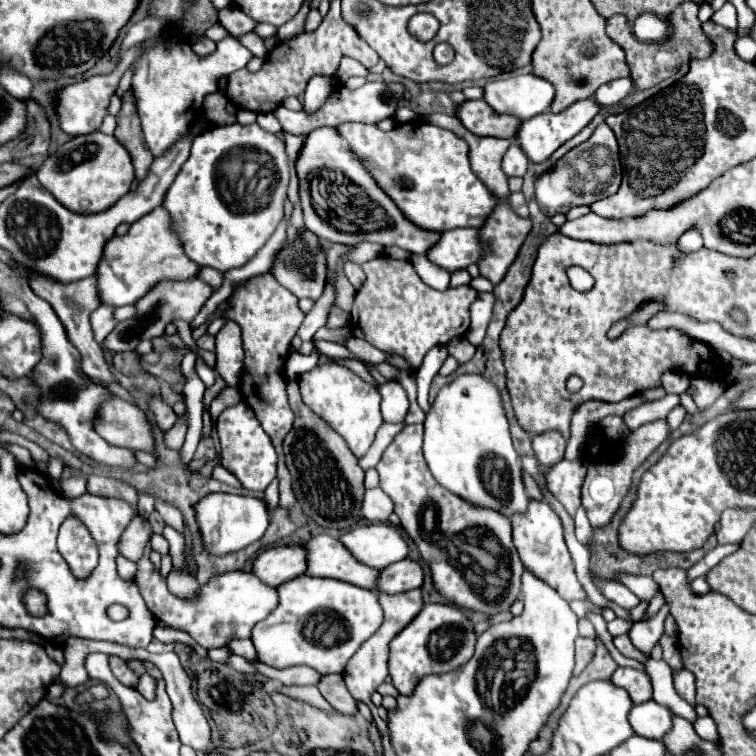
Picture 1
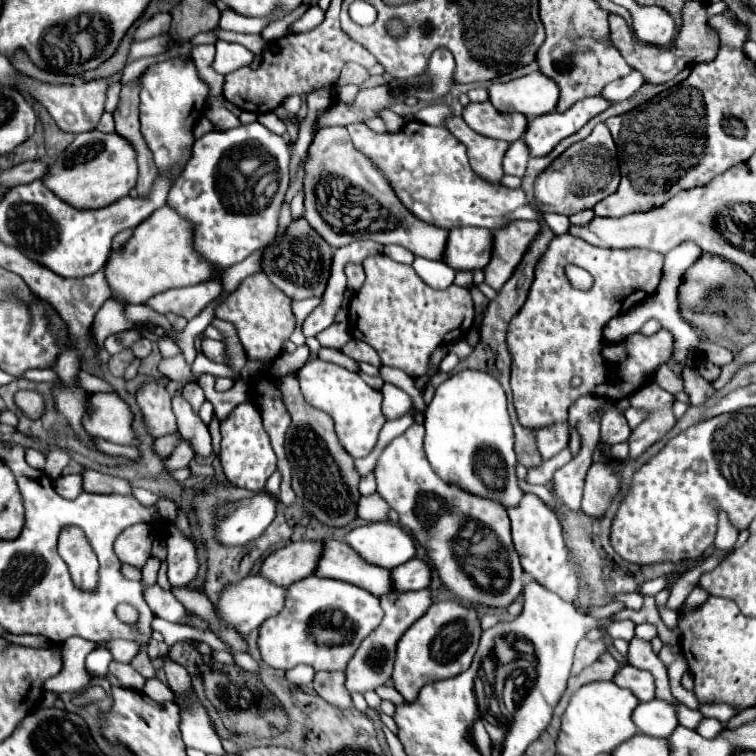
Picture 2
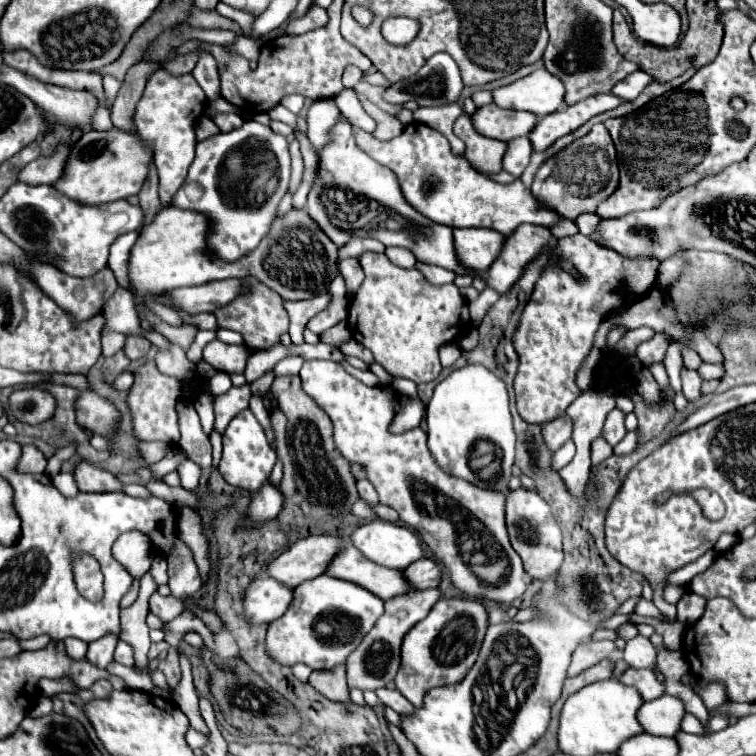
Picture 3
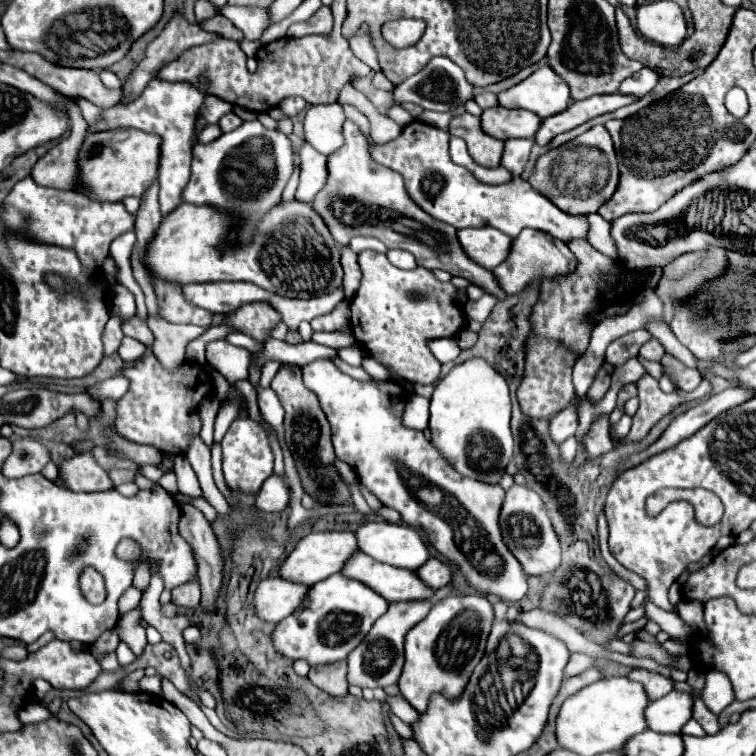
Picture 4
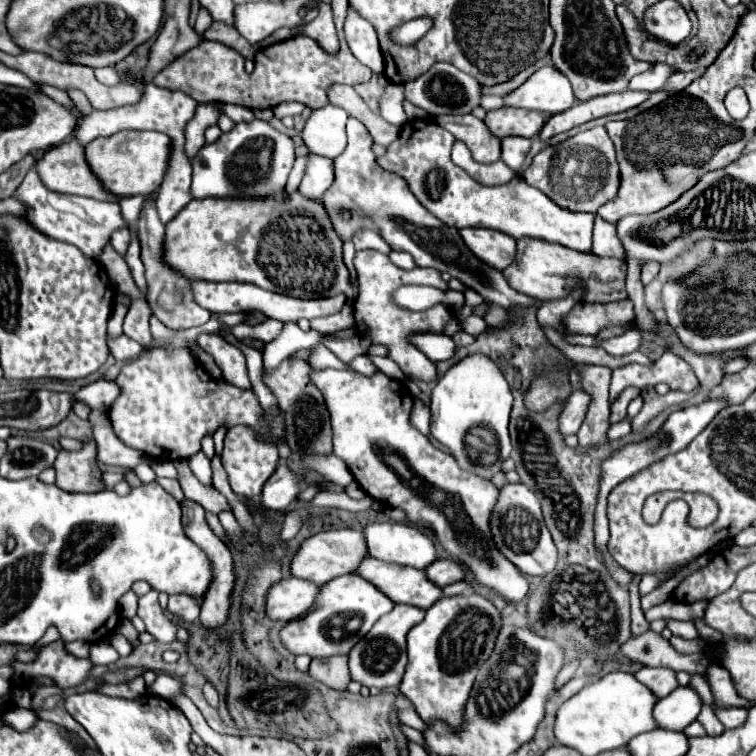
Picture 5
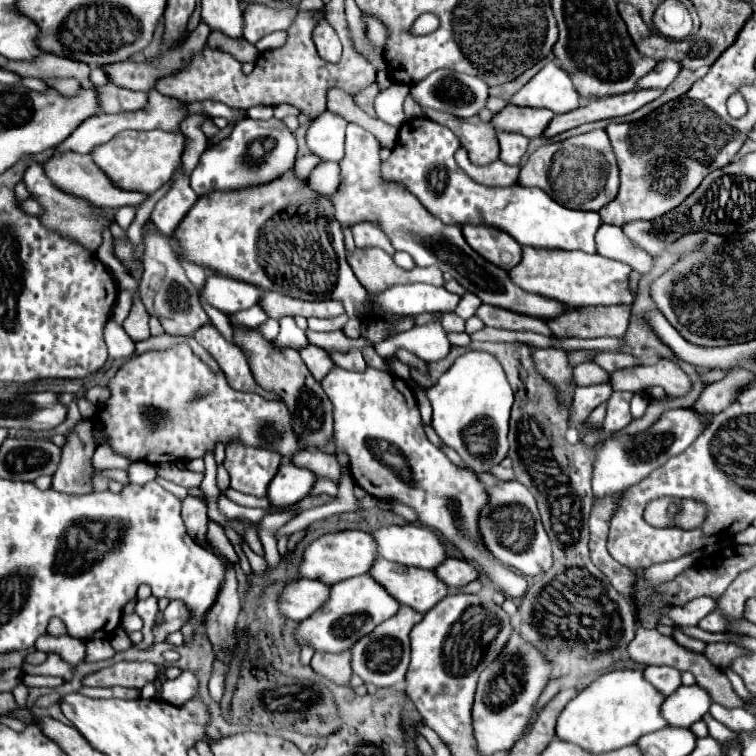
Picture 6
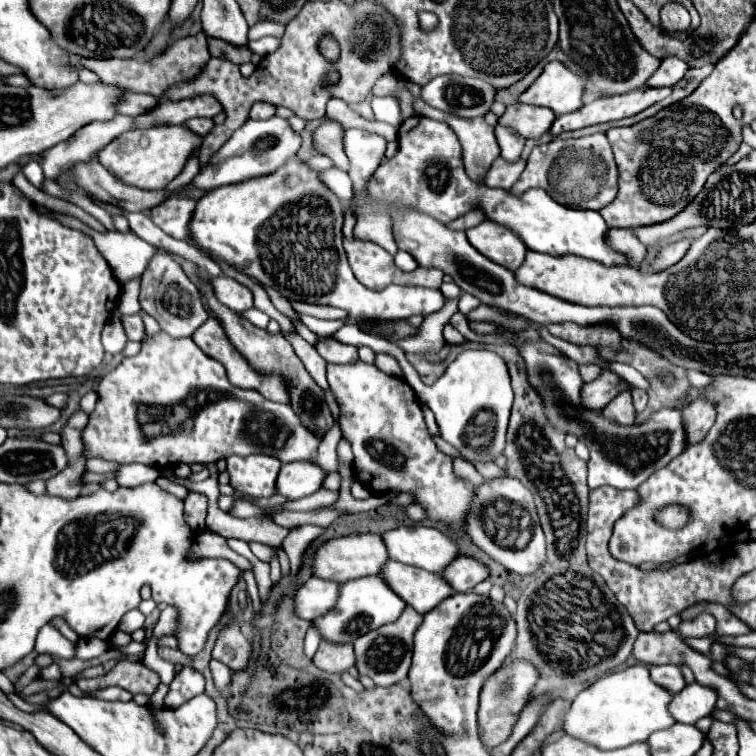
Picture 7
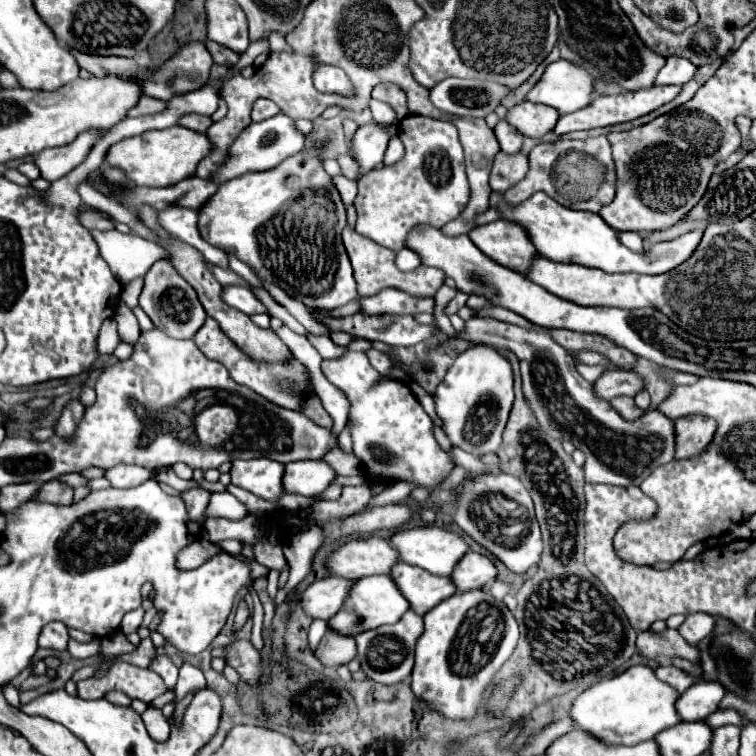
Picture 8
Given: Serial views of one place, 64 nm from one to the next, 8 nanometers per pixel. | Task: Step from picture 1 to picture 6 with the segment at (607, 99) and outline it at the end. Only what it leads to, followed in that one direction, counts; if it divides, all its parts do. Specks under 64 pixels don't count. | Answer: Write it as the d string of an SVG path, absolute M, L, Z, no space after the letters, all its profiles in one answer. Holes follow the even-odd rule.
M662 60L648 76L640 80L640 88L668 88L680 74L680 70L682 64L678 64L676 60Z

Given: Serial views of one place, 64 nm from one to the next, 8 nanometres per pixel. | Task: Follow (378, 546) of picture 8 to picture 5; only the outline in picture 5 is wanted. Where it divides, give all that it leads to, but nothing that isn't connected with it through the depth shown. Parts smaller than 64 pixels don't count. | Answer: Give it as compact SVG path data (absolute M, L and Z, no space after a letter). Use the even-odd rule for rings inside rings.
M344 528L344 530L330 530L330 532L320 532L316 536L310 536L298 550L298 554L294 556L292 564L290 564L290 572L296 578L302 580L310 580L318 586L344 576L344 574L354 574L358 570L358 566L362 564L362 560L368 556L366 552L366 538L362 530L352 530L352 528Z

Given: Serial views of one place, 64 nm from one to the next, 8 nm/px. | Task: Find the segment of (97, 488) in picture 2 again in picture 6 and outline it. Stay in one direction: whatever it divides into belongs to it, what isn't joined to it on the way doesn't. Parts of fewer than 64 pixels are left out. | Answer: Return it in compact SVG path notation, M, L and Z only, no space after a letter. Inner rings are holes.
M84 418L66 436L62 460L52 476L52 488L64 494L88 494L92 490L94 468L90 464L96 446L92 440L92 422Z

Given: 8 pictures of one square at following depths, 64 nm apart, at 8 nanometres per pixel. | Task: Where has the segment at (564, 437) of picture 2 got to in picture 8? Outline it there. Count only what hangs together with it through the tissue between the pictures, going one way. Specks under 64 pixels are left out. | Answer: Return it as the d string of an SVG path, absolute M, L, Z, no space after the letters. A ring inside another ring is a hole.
M608 370L594 382L594 392L604 400L612 400L614 396L636 396L642 390L646 390L646 380L636 370Z

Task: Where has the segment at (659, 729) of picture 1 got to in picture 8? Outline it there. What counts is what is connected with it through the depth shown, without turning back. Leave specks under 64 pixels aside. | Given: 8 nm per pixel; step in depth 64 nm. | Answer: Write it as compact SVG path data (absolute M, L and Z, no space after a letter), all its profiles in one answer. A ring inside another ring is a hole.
M700 680L690 686L678 700L678 714L686 722L704 720L708 714L720 708L724 698L724 686L718 680Z

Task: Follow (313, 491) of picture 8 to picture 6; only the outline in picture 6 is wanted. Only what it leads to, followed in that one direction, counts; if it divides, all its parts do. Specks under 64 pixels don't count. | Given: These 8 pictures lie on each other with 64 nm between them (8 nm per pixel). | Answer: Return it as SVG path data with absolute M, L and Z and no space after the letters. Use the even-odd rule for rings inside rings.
M282 462L278 474L270 482L268 500L276 506L294 504L310 496L314 482L316 482L316 474L312 470L300 468L294 462Z

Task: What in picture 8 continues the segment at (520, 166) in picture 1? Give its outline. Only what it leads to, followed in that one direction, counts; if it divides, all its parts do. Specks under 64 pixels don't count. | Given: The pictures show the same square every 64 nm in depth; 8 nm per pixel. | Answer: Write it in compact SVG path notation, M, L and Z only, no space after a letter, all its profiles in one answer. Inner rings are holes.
M500 120L496 124L494 134L496 134L498 142L500 142L502 152L506 152L506 154L520 152L520 148L522 148L522 134L514 126L510 126L506 120Z

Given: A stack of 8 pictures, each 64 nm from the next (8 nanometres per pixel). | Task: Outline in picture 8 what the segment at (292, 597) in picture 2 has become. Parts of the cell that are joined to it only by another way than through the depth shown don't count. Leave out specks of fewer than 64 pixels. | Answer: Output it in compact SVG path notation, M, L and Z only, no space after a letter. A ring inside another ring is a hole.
M366 576L354 584L354 588L352 588L350 596L346 598L342 610L328 622L328 626L340 634L356 636L364 630L380 628L384 624L396 624L408 608L410 608L410 604L406 602L402 592L394 584L392 576Z

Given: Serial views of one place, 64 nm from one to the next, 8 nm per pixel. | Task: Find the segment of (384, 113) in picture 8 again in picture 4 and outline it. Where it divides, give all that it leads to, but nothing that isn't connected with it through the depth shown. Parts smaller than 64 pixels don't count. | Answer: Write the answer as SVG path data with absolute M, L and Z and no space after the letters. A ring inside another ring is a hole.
M392 102L392 106L388 108L388 112L386 112L386 116L388 118L392 118L396 124L400 124L400 126L404 126L404 124L408 124L408 122L412 122L412 116L398 104L398 102Z

